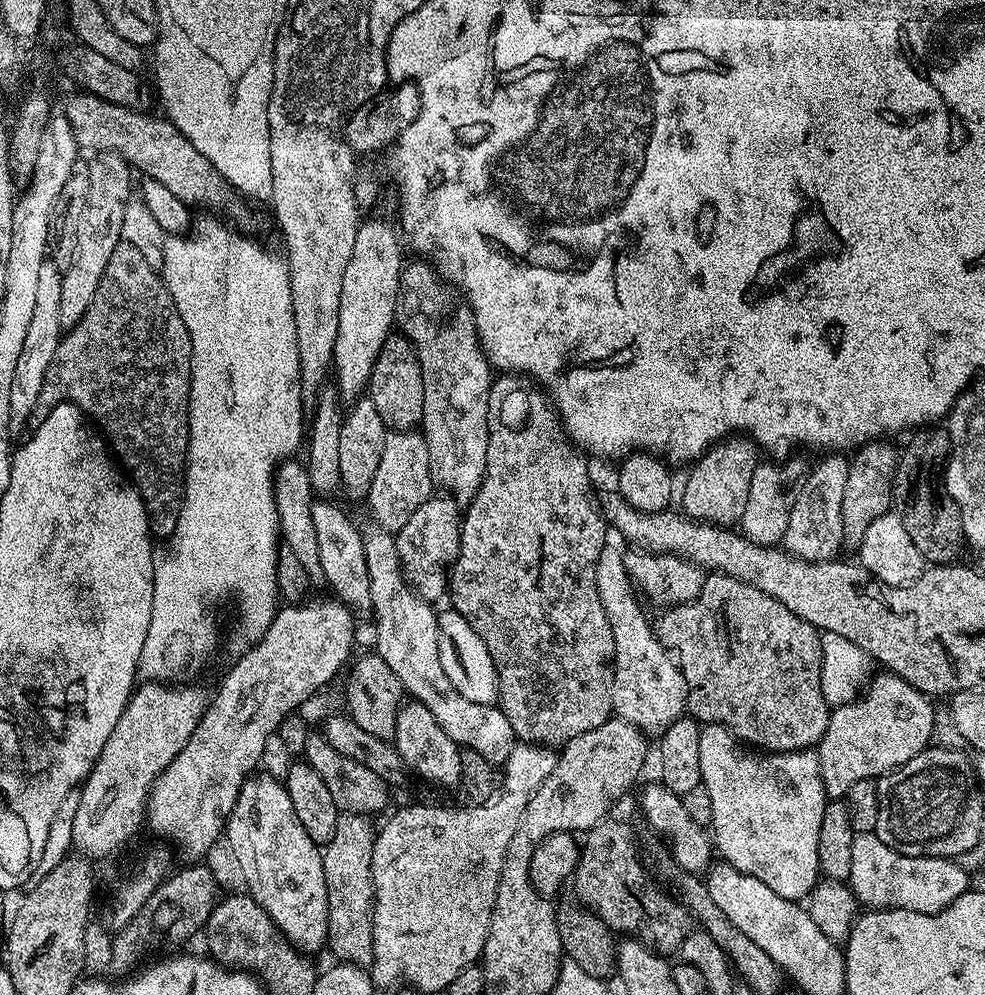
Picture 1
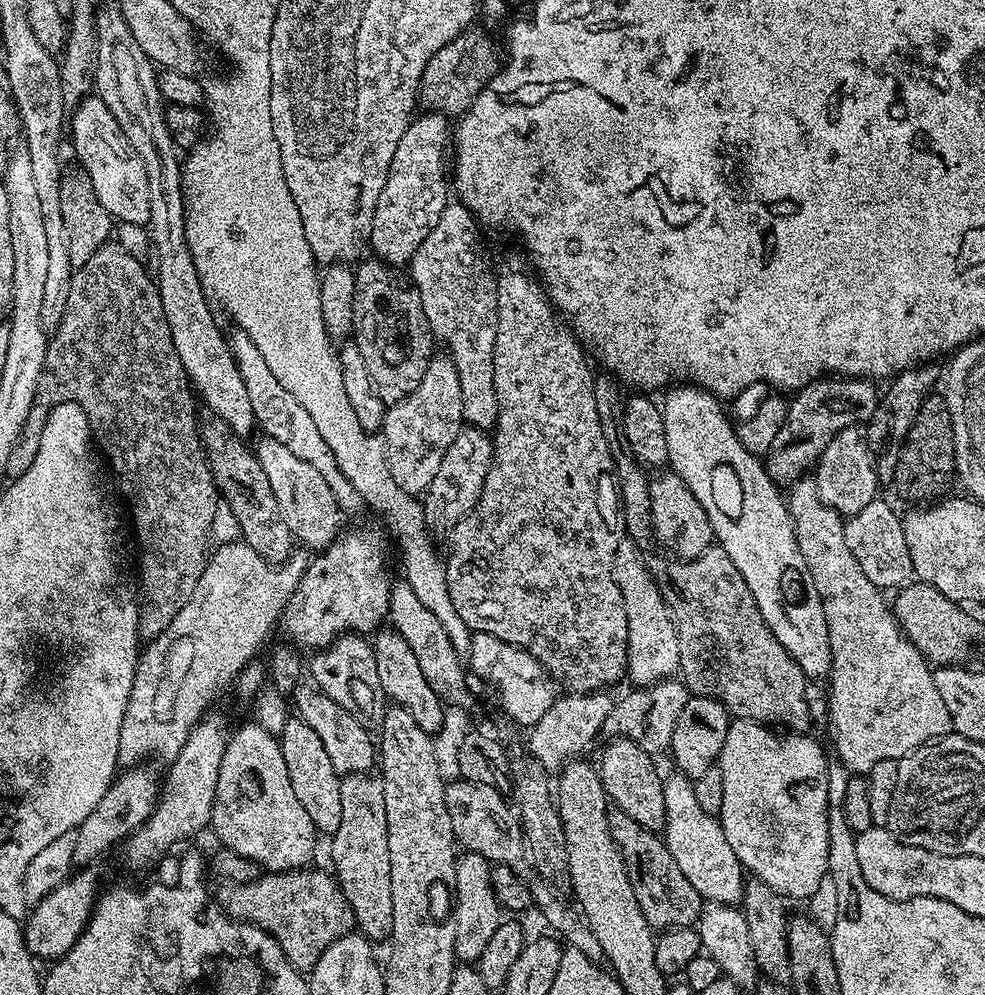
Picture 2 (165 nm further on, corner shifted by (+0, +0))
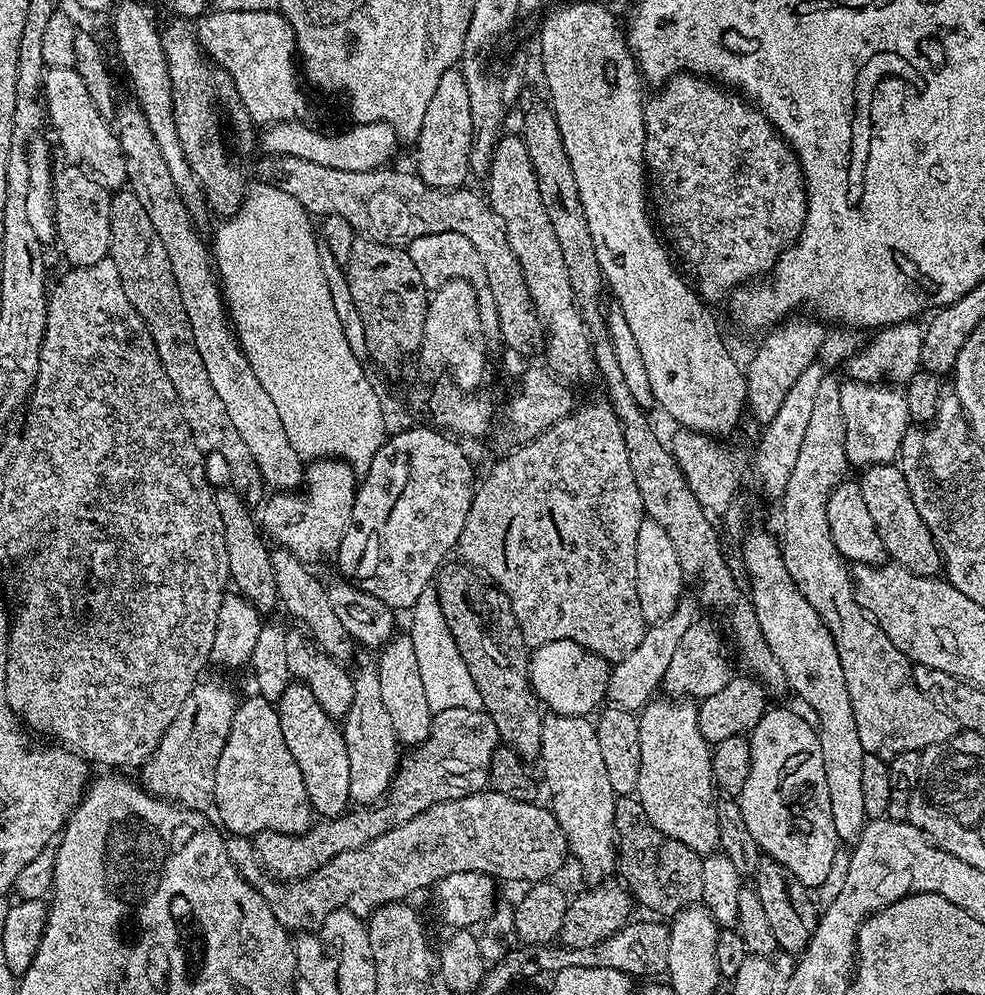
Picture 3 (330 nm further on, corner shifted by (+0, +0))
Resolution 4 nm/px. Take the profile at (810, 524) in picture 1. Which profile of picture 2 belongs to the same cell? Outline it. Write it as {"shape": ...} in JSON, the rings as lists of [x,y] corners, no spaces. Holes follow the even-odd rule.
{"shape":[[[853,426],[838,433],[830,446],[826,446],[814,469],[814,479],[822,502],[844,518],[858,514],[858,510],[870,506],[870,502],[878,496],[876,457],[867,435],[858,429]]]}

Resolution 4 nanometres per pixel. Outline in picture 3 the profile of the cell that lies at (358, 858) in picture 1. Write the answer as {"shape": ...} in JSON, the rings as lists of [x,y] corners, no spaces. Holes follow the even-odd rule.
{"shape":[[[368,654],[360,655],[354,660],[354,664],[357,664],[352,672],[354,698],[350,702],[350,710],[344,715],[342,731],[346,742],[346,758],[350,758],[350,797],[357,805],[372,806],[379,801],[376,800],[379,796],[381,799],[387,795],[388,787],[392,784],[398,763],[398,741],[394,728],[390,726],[390,718],[386,715],[386,706],[382,703],[375,659]]]}

